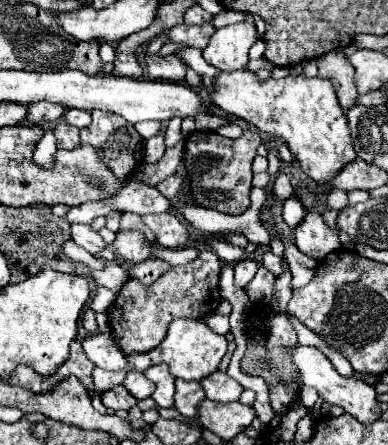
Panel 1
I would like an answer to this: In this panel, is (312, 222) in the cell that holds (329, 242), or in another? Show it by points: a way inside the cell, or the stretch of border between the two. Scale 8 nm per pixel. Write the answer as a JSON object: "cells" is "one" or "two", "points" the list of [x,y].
{"cells":"one","points":[[325,244]]}

